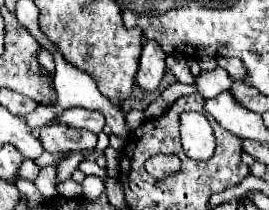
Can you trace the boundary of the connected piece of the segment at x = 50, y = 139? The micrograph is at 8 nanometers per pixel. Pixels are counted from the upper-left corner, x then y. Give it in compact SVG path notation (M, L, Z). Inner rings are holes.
M61 124L43 126L39 140L45 152L51 152L51 154L73 152L73 150L79 150L79 146L85 146L85 150L93 150L97 144L97 136L93 132L75 130L75 128L67 128Z

